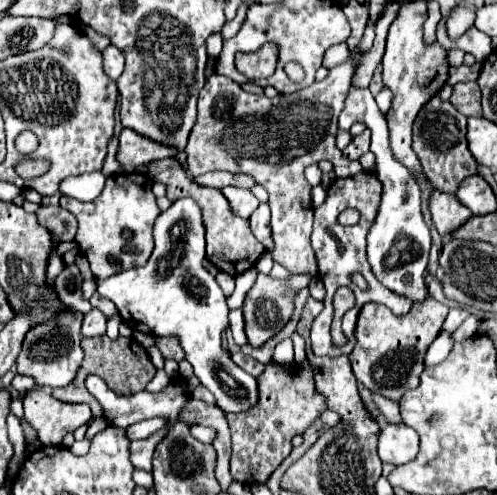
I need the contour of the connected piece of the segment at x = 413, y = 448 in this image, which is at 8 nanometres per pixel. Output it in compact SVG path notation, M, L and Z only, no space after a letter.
M388 424L380 432L378 440L378 456L386 464L406 464L412 462L418 454L418 434L404 424Z

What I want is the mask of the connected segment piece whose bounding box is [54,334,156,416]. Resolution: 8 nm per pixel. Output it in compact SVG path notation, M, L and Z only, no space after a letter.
M102 334L102 336L94 336L94 338L82 338L82 348L84 348L84 362L82 362L76 378L68 386L56 388L54 396L58 400L64 400L64 402L86 402L92 408L94 416L102 416L102 408L100 408L100 402L86 390L84 380L90 374L96 374L96 376L104 378L108 388L114 390L116 394L136 394L136 392L142 392L146 388L146 384L150 382L150 378L156 374L156 366L148 358L148 352L144 352L144 348L134 338L118 336L116 340L112 340L106 334Z

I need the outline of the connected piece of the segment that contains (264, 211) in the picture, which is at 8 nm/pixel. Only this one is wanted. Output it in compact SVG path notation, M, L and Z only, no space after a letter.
M268 202L260 204L252 216L250 216L250 226L252 226L252 232L254 236L262 242L262 246L266 250L272 250L274 242L272 242L272 234L270 234L270 206Z

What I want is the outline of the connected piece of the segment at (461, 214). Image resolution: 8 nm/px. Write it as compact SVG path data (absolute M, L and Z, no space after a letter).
M434 190L430 196L430 212L440 236L450 236L454 230L466 224L468 218L472 218L472 212L462 206L454 194L444 194L438 190Z

